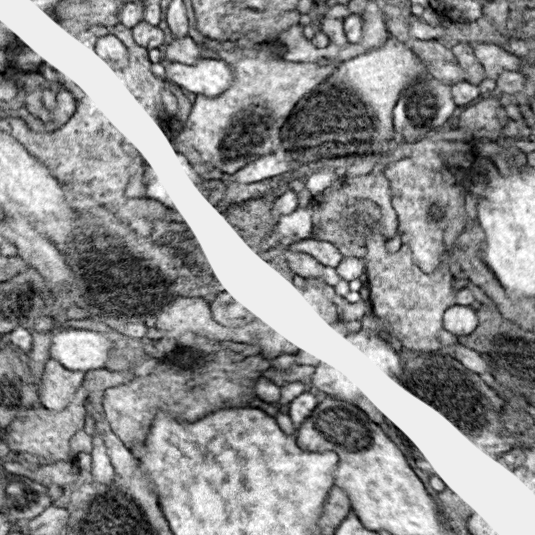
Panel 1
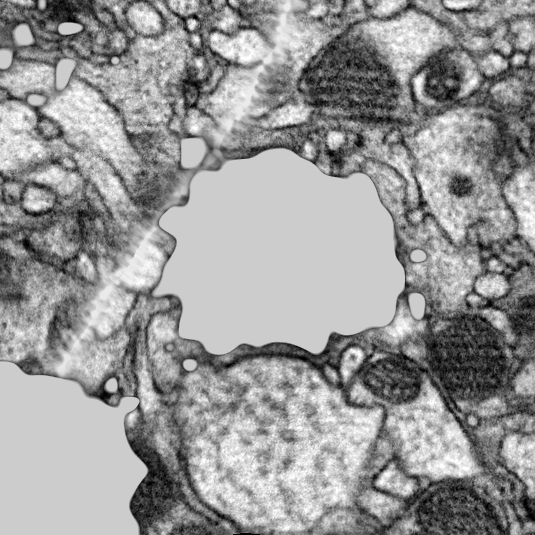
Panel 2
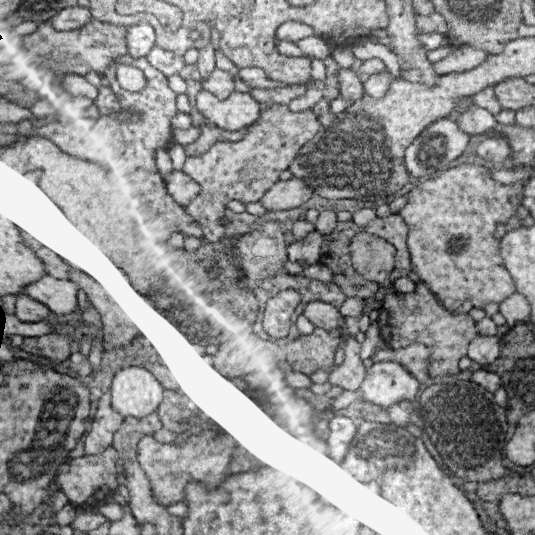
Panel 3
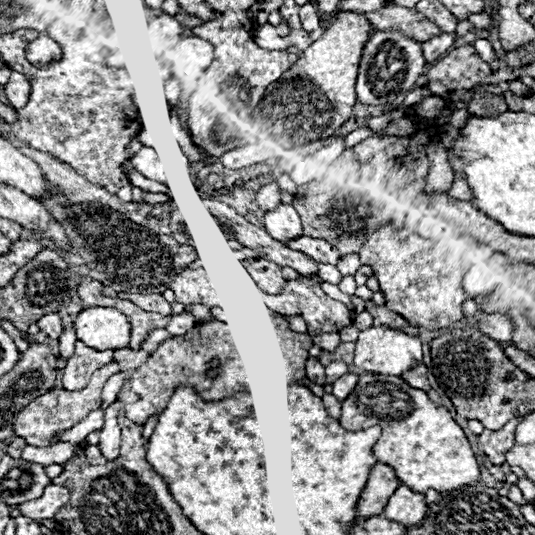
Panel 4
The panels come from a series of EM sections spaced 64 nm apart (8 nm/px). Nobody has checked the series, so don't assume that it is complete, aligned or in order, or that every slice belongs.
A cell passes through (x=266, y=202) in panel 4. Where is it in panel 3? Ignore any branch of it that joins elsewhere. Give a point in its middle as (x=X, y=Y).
(x=301, y=229)

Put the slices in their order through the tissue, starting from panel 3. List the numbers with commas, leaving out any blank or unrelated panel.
3, 2, 1, 4

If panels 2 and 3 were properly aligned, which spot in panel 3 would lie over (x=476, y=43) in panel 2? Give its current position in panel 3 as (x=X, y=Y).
(x=465, y=103)

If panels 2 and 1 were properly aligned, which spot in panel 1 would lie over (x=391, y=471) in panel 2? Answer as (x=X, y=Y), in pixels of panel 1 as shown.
(x=351, y=523)

